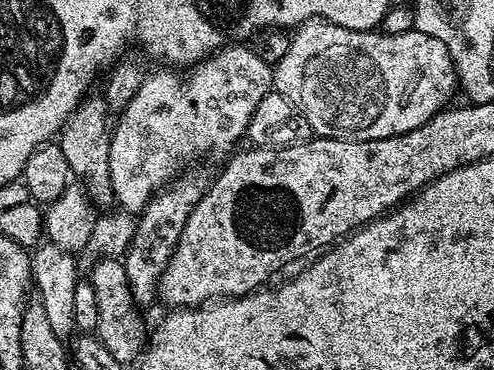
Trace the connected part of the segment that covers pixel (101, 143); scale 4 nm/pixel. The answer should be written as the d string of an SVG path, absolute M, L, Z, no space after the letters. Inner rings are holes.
M92 95L86 96L78 105L76 111L65 120L65 126L61 128L59 134L59 144L66 156L69 164L70 174L83 186L85 196L94 206L105 205L101 207L109 207L114 204L113 188L111 187L111 175L109 174L109 138L111 136L111 116L106 108L106 100L104 96Z

